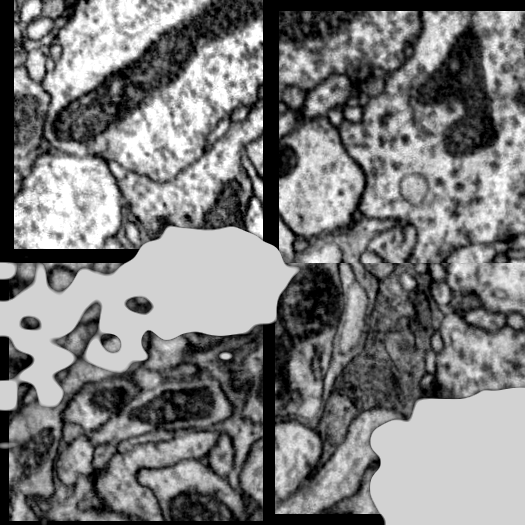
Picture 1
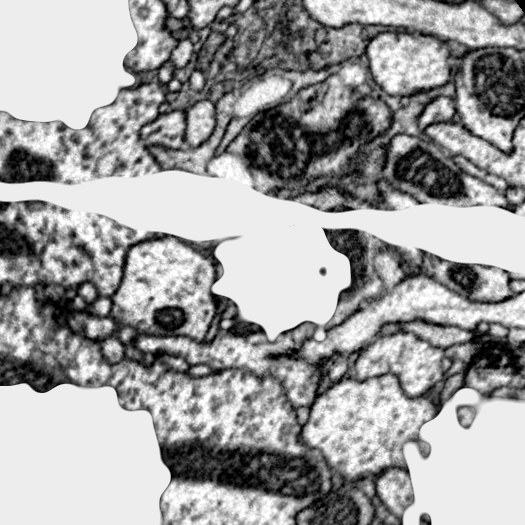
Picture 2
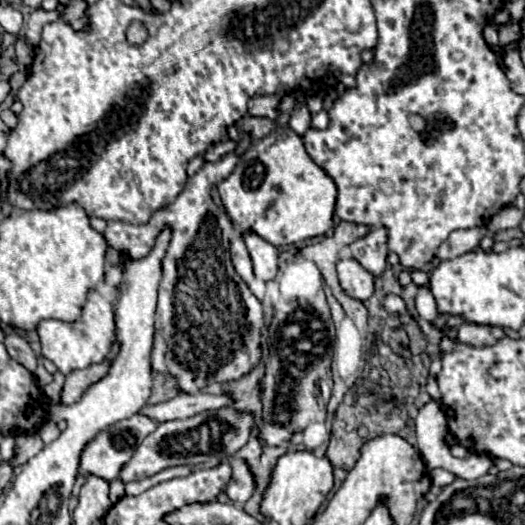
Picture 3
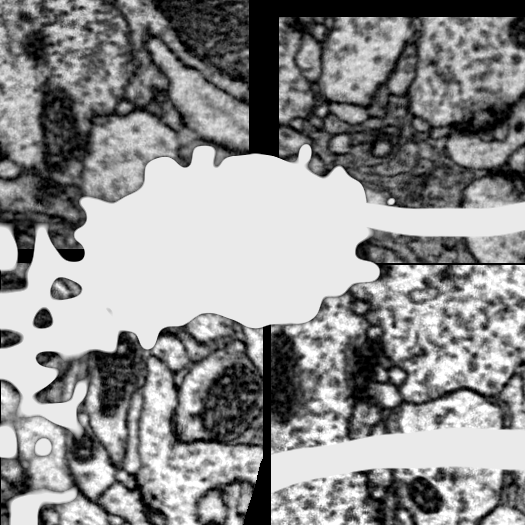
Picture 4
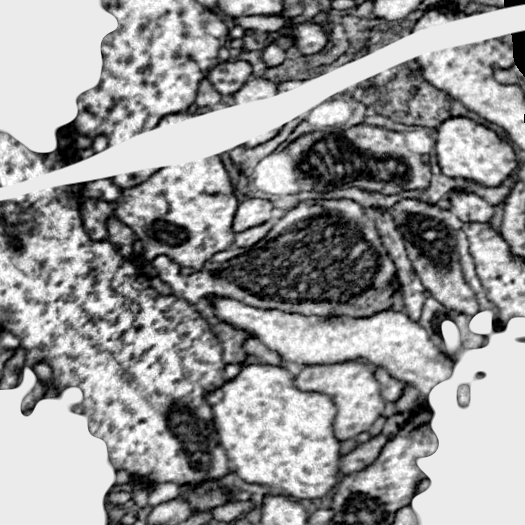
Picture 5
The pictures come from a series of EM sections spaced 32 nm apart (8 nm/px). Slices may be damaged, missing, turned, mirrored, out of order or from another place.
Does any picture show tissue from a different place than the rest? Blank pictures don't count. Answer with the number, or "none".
none

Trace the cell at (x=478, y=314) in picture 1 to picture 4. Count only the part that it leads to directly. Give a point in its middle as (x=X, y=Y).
(x=400, y=81)

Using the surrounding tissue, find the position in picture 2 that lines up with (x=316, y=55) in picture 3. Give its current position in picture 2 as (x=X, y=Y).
(x=37, y=329)

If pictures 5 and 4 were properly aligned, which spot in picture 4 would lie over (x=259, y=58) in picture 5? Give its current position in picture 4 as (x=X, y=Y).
(x=325, y=142)

